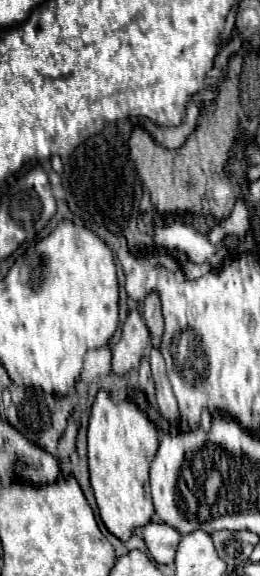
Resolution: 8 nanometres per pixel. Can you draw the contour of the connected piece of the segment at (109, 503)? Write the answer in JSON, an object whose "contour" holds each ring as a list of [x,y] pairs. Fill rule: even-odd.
{"contour":[[[100,391],[94,399],[88,425],[90,483],[96,495],[100,517],[106,529],[120,541],[128,541],[136,527],[150,523],[154,507],[148,495],[148,469],[158,451],[158,437],[148,417],[132,403],[112,403]]]}

